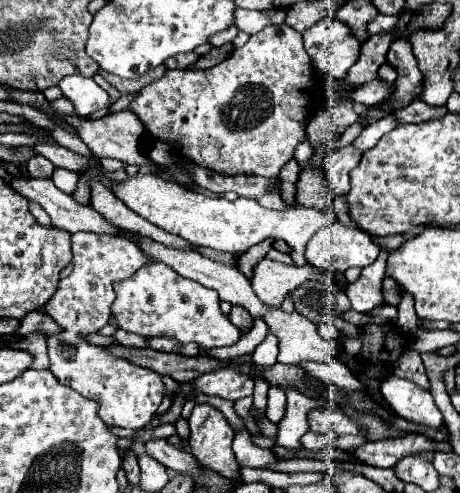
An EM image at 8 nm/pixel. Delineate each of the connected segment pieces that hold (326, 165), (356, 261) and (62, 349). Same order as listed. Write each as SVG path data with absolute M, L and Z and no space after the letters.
M353 146L341 148L323 160L323 172L331 188L331 198L337 198L349 192L349 172L355 168L359 160L361 160L361 154L355 154Z
M333 222L325 228L321 228L319 232L313 234L313 238L309 240L307 248L305 248L305 258L307 264L319 268L319 270L329 270L329 272L345 272L347 268L365 268L369 264L373 264L377 260L377 244L371 240L371 236L367 236L365 232L345 226L341 222Z
M77 232L71 236L73 272L59 282L57 292L49 300L49 316L65 328L47 338L49 370L63 386L73 388L85 398L99 402L99 418L107 426L121 426L139 430L145 428L155 416L165 386L161 376L149 368L141 368L121 356L113 356L103 348L91 344L85 336L107 326L111 304L115 300L113 282L133 276L145 264L145 256L137 244L115 236L97 236L91 232Z

